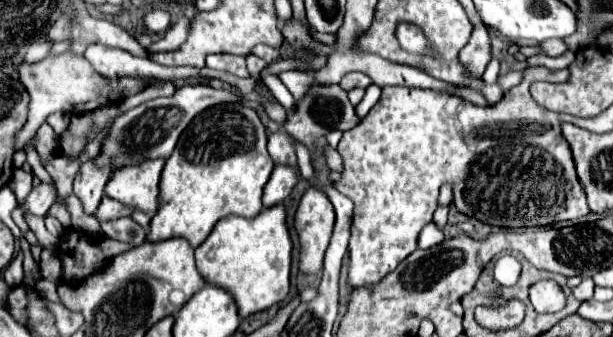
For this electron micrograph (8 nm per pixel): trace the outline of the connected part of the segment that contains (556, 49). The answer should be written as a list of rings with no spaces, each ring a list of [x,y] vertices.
[[[548,39],[544,43],[538,43],[538,47],[544,55],[552,55],[552,57],[558,57],[564,51],[568,51],[568,45],[566,45],[564,39]]]

